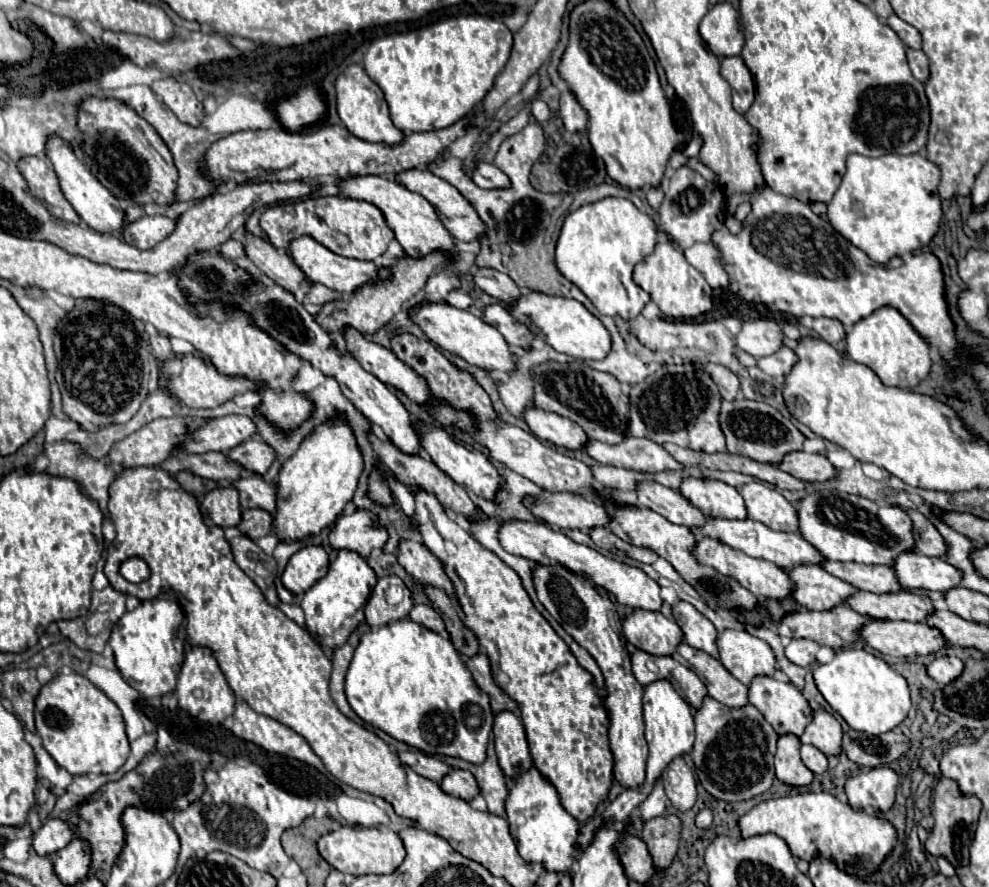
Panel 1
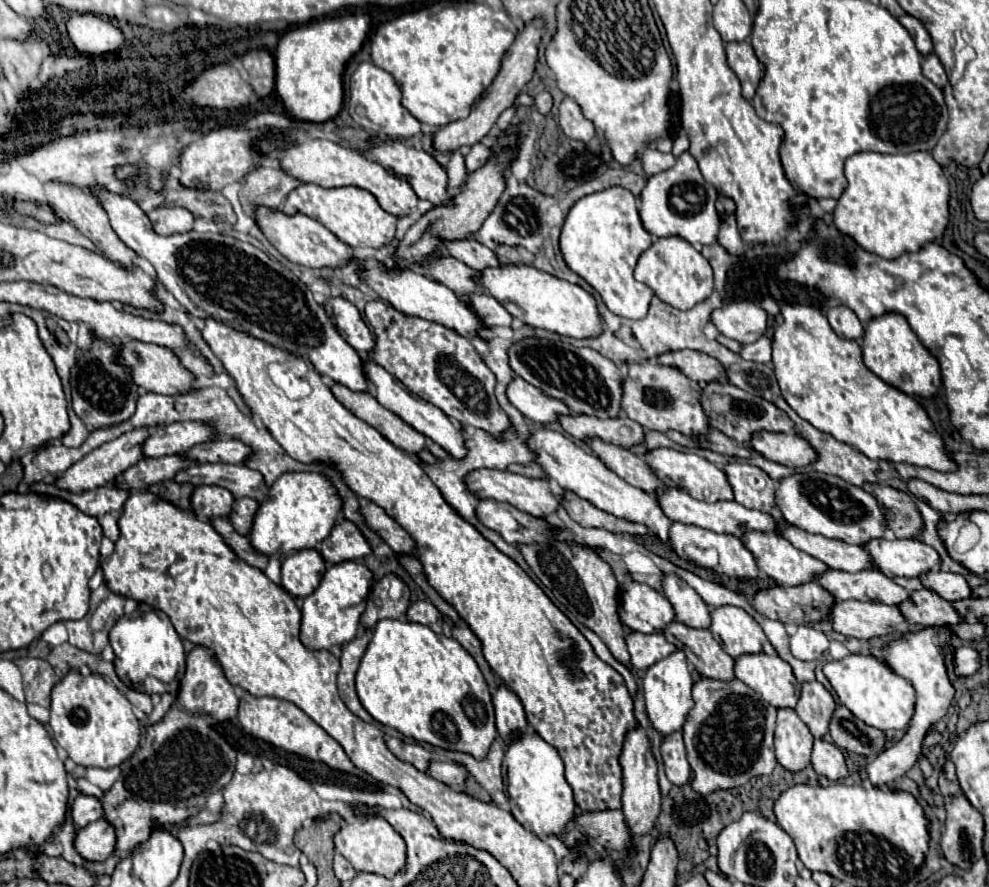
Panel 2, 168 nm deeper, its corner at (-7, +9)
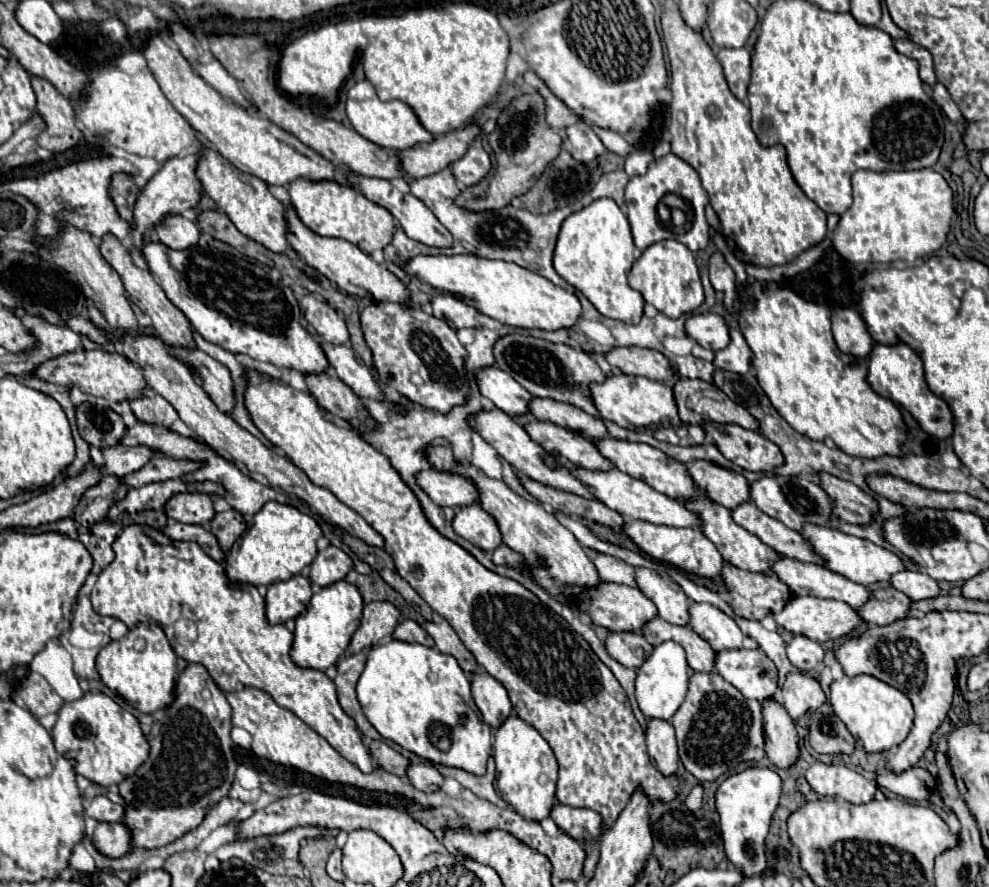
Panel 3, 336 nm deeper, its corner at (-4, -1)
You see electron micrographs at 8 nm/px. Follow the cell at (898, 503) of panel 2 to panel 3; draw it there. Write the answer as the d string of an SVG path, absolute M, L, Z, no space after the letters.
M816 473L820 479L820 487L826 491L826 495L834 501L832 515L846 521L846 523L858 523L864 525L872 519L876 513L876 501L866 495L862 489L858 489L850 481L836 479L828 473Z

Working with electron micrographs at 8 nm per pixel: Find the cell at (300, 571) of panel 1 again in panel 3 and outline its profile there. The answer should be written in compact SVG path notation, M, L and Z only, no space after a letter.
M294 575L288 581L274 583L268 587L268 593L264 597L266 619L272 625L296 619L296 615L300 615L310 603L310 597L312 597L312 583L302 575Z

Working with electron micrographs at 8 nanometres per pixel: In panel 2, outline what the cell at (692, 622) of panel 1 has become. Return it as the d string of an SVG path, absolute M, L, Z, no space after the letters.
M677 575L663 577L663 593L675 609L675 619L693 629L709 629L711 611L701 595Z

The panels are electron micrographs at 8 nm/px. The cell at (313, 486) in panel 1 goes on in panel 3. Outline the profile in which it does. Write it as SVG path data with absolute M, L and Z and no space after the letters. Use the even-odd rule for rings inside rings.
M266 503L258 517L254 515L248 529L242 533L238 543L230 549L226 557L226 577L232 583L248 583L248 585L272 585L276 581L286 581L292 575L298 575L308 567L316 557L316 541L322 537L318 523L298 513L290 505ZM258 519L258 521L256 521Z

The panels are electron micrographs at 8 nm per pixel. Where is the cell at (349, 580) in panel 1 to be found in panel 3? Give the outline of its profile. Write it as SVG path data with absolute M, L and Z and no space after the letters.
M338 581L330 587L318 589L310 599L306 611L302 611L294 621L294 641L290 649L292 661L298 667L318 671L326 671L330 665L336 665L336 661L344 655L356 627L360 625L362 607L364 603L360 591L348 581Z

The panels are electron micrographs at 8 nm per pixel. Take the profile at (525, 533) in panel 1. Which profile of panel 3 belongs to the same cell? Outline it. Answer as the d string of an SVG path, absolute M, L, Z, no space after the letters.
M466 505L460 507L452 519L452 529L464 537L466 541L474 543L482 551L490 553L500 545L500 529L496 527L496 521L478 505Z

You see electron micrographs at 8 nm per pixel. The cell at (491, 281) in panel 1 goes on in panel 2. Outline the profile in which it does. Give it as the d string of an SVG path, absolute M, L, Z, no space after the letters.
M467 237L463 241L451 241L451 243L445 243L443 251L447 251L451 257L463 261L465 265L469 265L471 269L475 271L483 271L487 267L499 267L499 259L497 255L487 249L485 245L481 245L479 241Z

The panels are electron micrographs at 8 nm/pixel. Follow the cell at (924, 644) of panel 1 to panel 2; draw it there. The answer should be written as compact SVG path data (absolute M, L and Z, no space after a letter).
M837 601L831 609L833 629L845 637L873 639L883 635L893 635L897 625L905 621L899 607L889 607L883 603L863 603L863 601Z

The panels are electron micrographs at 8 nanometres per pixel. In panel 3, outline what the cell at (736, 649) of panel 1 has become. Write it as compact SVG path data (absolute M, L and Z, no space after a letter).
M690 603L690 623L688 623L702 639L710 643L714 651L722 649L740 649L744 641L744 633L736 625L732 617L716 609L708 603Z

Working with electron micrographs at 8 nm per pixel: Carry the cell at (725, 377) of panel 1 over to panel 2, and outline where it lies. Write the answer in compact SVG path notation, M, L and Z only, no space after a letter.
M677 351L677 353L665 353L657 357L663 365L675 365L681 369L687 377L699 381L699 383L711 383L711 381L727 381L727 371L723 369L721 361L717 361L711 355L699 353L699 351Z

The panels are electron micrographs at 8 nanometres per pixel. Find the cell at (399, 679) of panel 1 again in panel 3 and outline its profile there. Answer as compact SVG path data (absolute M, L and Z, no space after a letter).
M392 639L386 645L372 647L366 659L366 669L358 679L358 701L364 709L366 719L376 727L376 731L402 749L416 753L436 765L458 767L472 775L484 775L486 761L492 753L492 727L480 719L470 693L470 679L460 669L452 655L442 655L436 649L404 643Z

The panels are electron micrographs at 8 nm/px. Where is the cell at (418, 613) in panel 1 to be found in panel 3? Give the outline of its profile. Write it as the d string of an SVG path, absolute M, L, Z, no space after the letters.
M402 621L392 633L392 637L406 643L420 643L426 647L434 647L434 639L416 621Z

